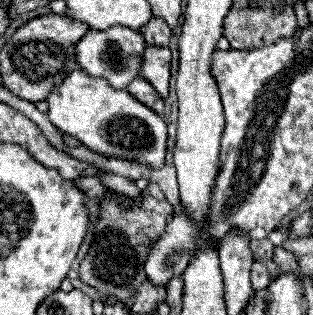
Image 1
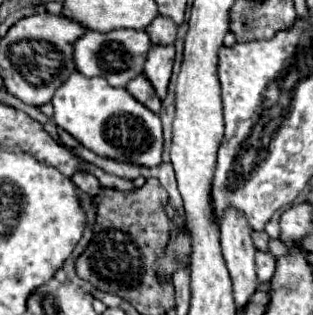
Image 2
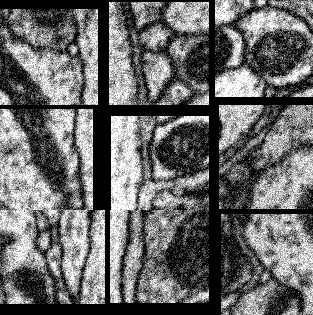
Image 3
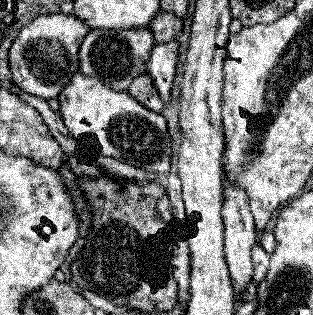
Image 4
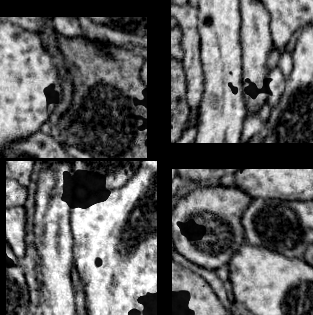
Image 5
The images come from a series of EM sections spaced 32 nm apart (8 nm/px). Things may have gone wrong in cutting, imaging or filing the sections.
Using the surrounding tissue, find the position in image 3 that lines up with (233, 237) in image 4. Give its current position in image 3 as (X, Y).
(79, 230)

